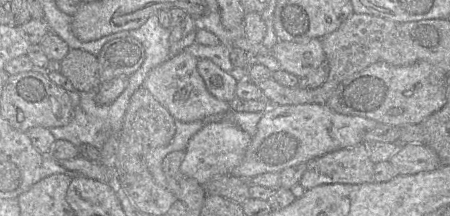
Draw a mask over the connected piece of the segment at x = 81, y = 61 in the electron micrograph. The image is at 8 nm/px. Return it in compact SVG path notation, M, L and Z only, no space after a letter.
M82 49L69 50L67 55L60 61L60 73L68 78L79 92L95 91L97 93L97 89L101 85L97 56Z

